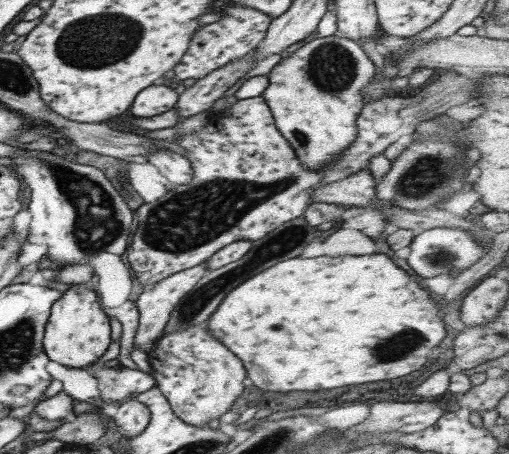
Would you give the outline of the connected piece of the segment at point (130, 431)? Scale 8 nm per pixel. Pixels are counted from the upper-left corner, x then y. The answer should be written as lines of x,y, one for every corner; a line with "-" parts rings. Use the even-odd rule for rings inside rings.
131,398
114,406
110,414
119,433
131,438
137,437
147,427
150,418
147,408
137,402
137,398

